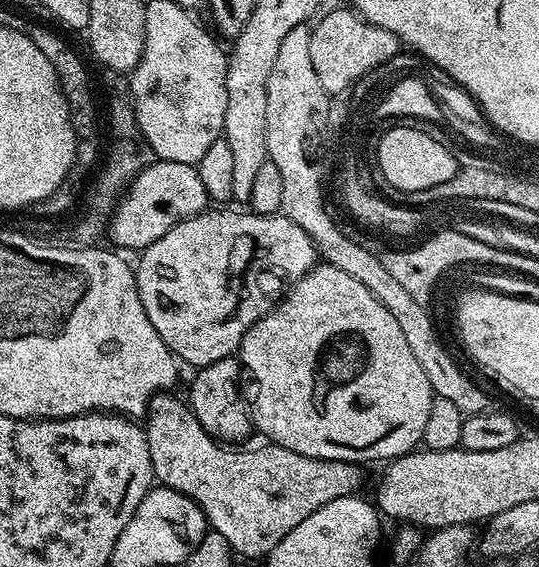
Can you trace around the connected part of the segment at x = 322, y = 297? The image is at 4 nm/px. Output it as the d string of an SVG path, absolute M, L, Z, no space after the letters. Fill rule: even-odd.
M322 262L315 265L298 283L292 284L285 292L285 298L277 304L273 310L268 311L262 319L255 321L241 342L239 362L251 378L257 382L257 392L251 402L251 423L266 435L270 444L291 449L291 453L303 453L303 457L315 457L316 459L334 459L335 461L347 461L358 465L366 465L372 459L388 461L398 459L400 455L407 455L421 443L423 428L427 426L427 417L431 414L431 405L434 401L431 381L427 381L427 373L423 373L423 365L415 361L415 353L407 346L407 340L391 317L388 309L377 300L368 288L367 283L355 281L343 269L335 269L331 264Z

